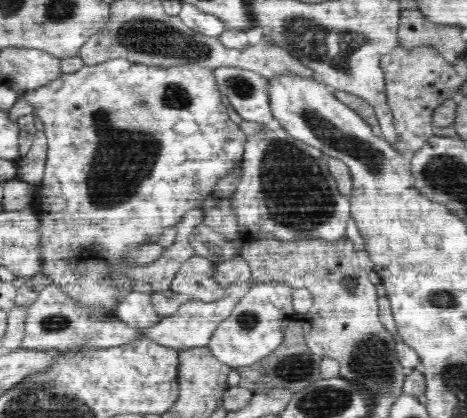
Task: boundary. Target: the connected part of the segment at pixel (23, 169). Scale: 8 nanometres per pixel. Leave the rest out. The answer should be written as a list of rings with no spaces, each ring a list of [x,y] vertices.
[[[37,131],[29,154],[21,158],[16,168],[16,178],[30,185],[38,186],[45,174],[48,144],[45,133]]]

